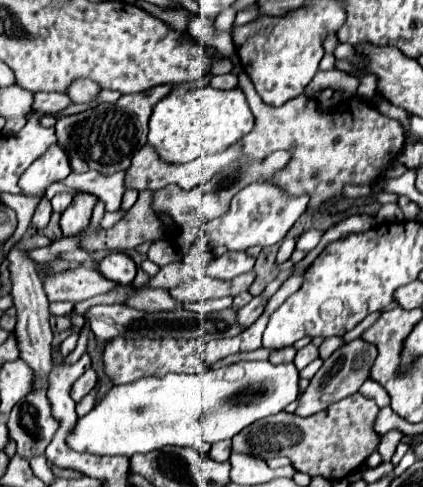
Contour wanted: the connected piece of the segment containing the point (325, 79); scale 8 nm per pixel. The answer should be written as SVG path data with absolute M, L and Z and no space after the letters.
M329 70L329 72L317 72L315 78L311 80L311 84L307 86L305 94L311 96L311 92L319 92L323 88L347 88L347 92L357 92L357 86L359 86L359 78L355 76L349 76L345 72L339 72L339 70Z

